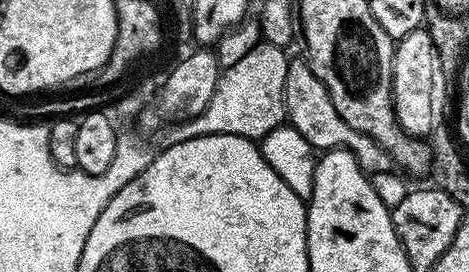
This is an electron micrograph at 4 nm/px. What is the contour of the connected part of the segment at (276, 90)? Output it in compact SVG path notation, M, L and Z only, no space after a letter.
M260 42L229 69L220 71L213 98L209 98L209 106L205 106L201 114L192 116L190 120L164 127L158 133L160 145L172 148L198 136L217 134L244 136L247 140L259 142L262 141L262 136L270 137L275 129L284 127L288 117L283 95L289 61L289 56L285 53L287 52L282 47Z

